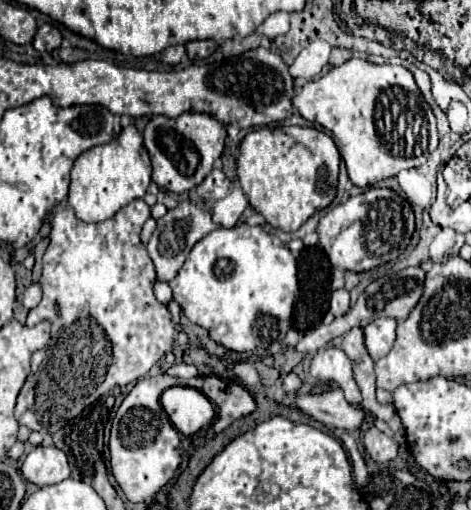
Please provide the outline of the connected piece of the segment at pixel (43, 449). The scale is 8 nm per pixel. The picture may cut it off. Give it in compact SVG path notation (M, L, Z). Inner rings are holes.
M37 446L33 448L23 464L21 476L35 486L51 486L71 476L67 456L55 446Z

